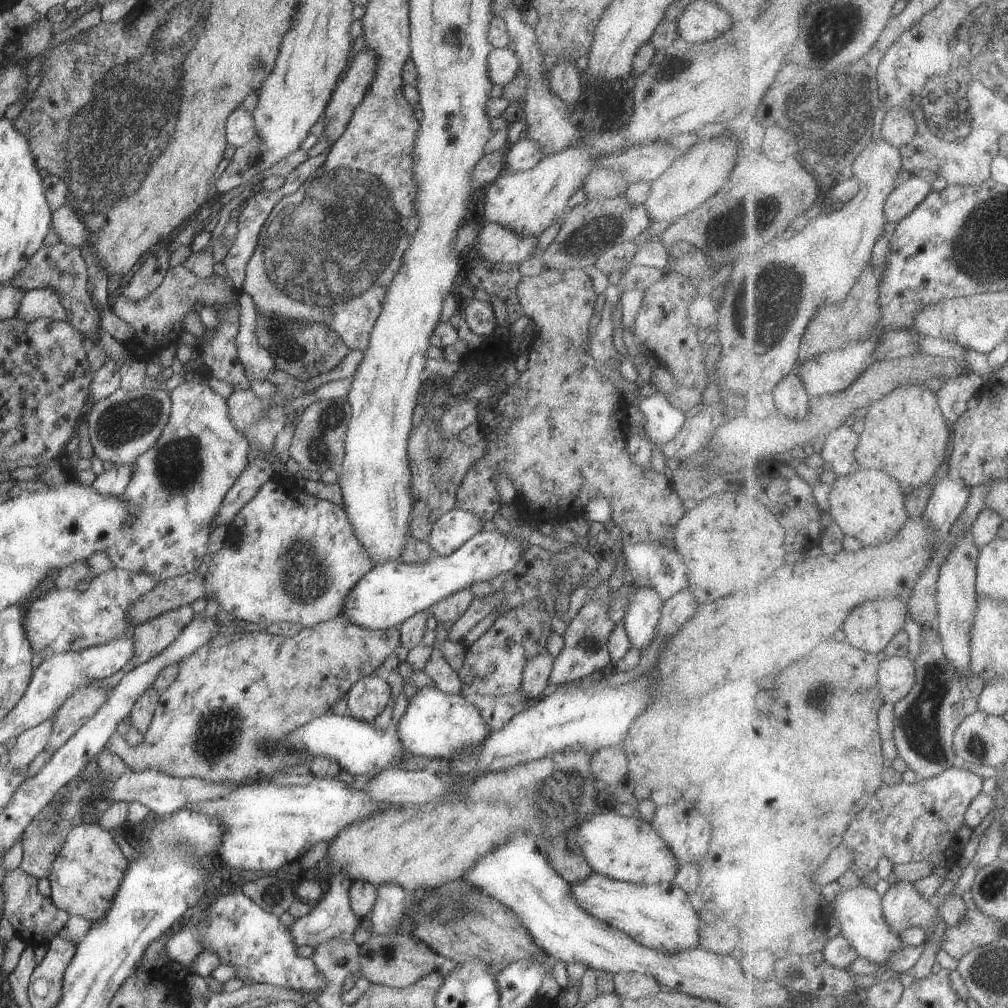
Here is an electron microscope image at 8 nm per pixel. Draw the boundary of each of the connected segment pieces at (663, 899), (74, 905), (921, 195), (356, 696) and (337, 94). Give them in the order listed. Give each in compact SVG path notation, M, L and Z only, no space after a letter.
M592 871L585 879L574 881L570 885L570 892L573 892L575 903L583 911L613 926L615 929L621 930L631 939L638 941L638 944L646 945L648 948L675 953L698 947L702 939L698 938L700 926L702 926L698 912L692 907L686 892L673 883L654 883L649 885L627 883Z
M79 824L75 826L63 842L63 847L54 860L50 874L48 876L51 886L49 899L64 912L69 915L76 915L88 919L92 923L101 921L108 910L110 910L114 897L117 896L118 888L122 884L129 865L128 860L114 841L113 834L100 825Z
M912 175L908 181L898 186L888 199L886 212L889 222L898 224L909 217L934 192L933 190L931 182Z
M369 675L355 682L344 699L348 702L350 717L373 723L390 702L390 685L386 681Z
M365 47L355 56L350 68L337 82L330 100L323 112L325 128L320 140L328 140L333 145L346 130L353 110L366 96L367 88L375 75L377 57L369 47Z

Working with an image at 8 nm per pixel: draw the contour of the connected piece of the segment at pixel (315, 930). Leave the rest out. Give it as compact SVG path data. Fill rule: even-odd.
M338 871L328 881L330 888L328 888L329 891L325 894L325 898L318 900L306 916L295 919L294 923L287 928L297 947L304 944L315 947L320 943L333 942L337 939L348 940L352 938L355 928L364 923L355 915L350 904L351 876L344 871Z

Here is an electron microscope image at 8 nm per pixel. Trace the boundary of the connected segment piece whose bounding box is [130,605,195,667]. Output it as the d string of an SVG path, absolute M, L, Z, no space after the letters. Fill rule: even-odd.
M188 605L134 626L131 634L134 652L130 662L137 667L160 654L194 618L192 606Z

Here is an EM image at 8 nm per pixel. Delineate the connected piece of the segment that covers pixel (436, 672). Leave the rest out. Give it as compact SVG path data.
M438 625L435 628L436 641L431 644L433 649L430 659L427 661L423 671L434 681L443 693L449 695L460 695L463 684L459 674L454 671L442 655L442 644L448 639L448 631L444 625Z

